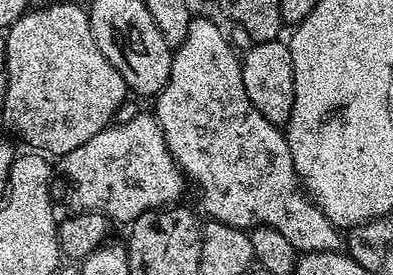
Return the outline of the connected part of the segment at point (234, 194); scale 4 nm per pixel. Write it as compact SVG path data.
M196 16L188 25L187 39L174 50L169 81L154 100L153 113L161 125L173 158L182 174L201 188L201 201L212 220L246 231L254 227L275 229L283 235L283 239L292 243L294 249L305 255L340 250L343 237L337 234L328 215L316 209L321 207L301 194L297 186L299 174L289 150L289 138L251 103L243 86L241 66L238 54L236 57L222 31L213 22Z

